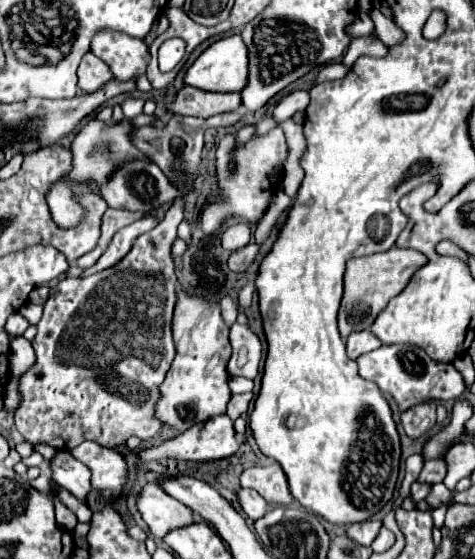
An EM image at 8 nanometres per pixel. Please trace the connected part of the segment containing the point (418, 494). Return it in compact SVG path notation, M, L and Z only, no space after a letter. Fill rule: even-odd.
M415 482L412 484L410 489L410 496L415 506L417 505L419 501L426 498L426 496L430 492L430 489L431 489L431 484L427 484L427 483L421 484L418 482Z

